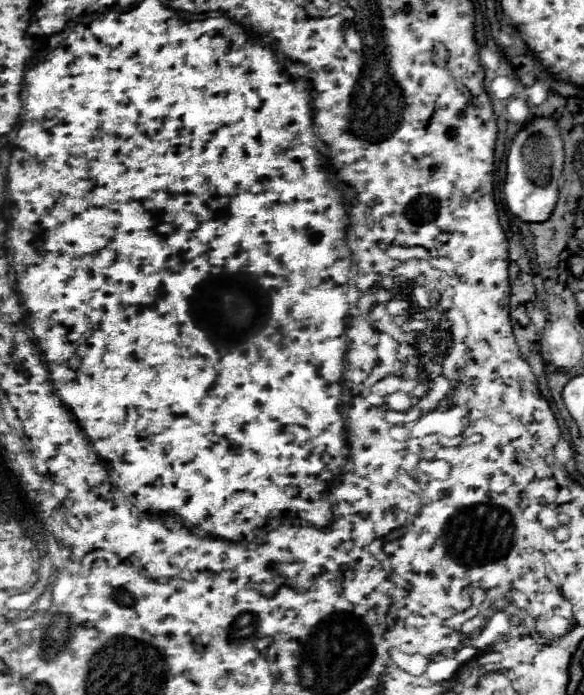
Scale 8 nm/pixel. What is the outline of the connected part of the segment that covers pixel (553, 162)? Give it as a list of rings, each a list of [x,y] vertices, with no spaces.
[[[534,119],[512,141],[508,151],[508,177],[504,185],[506,205],[512,215],[526,223],[544,223],[558,203],[558,179],[564,165],[564,147],[554,119]]]

